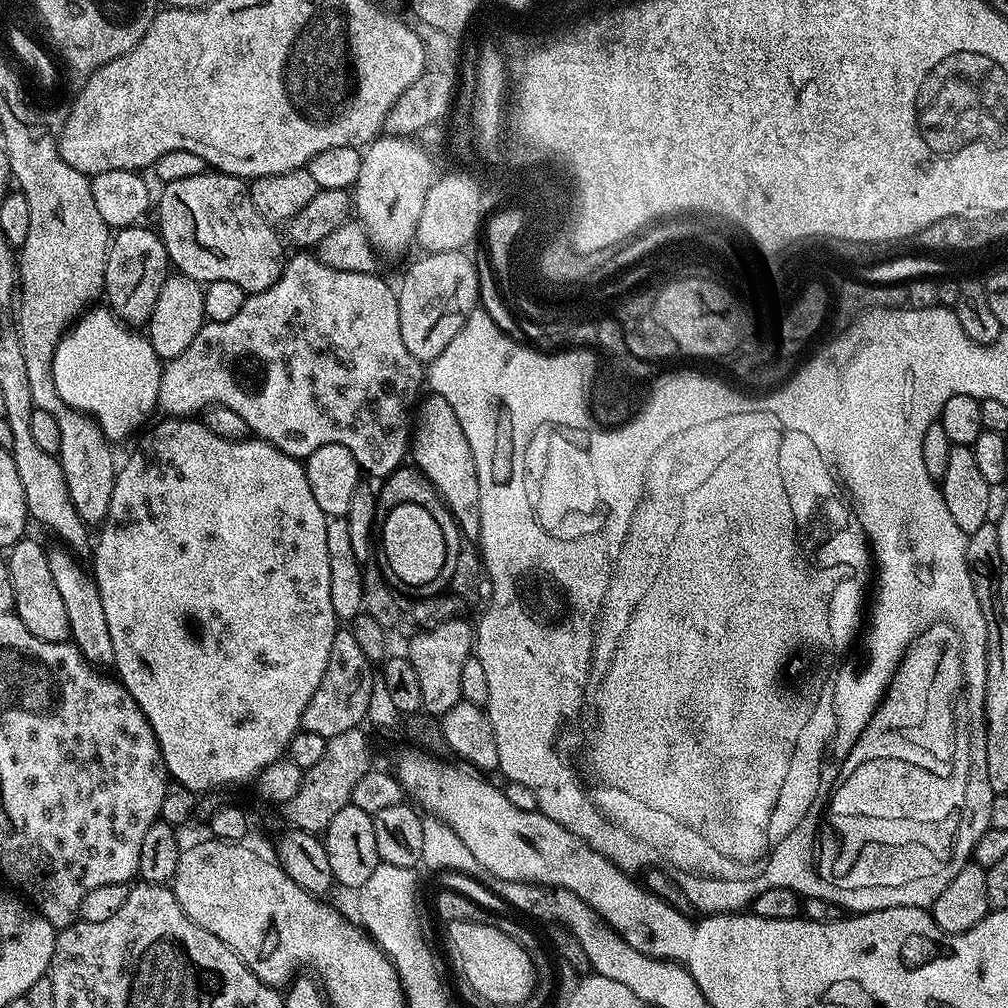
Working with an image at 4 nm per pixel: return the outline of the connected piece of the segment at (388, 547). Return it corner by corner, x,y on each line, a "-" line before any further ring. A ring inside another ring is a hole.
392,504
385,512
388,513
385,516
383,513
378,528
378,544
380,540
389,570
412,588
438,579
450,556
448,558
448,540
444,537
444,528
436,521
437,513
412,504

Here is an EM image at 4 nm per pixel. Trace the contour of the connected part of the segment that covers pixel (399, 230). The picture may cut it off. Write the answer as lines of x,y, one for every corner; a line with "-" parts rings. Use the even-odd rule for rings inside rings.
381,135
363,149
360,158
360,169
354,185
354,216
368,236
368,243
379,255
381,252
384,256
400,256
408,247
413,247
416,238
418,214
422,214
422,204
433,173
432,167
428,165
429,153
420,149
416,142
403,136

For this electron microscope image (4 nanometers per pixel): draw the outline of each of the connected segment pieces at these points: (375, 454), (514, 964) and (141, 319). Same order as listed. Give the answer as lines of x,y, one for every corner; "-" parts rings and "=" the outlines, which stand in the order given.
296,254
292,261
284,264
284,272
278,278
278,282
274,282
274,286
270,286
264,292
249,295
244,301
242,310
238,310
238,314
234,314
230,322
217,324
206,322
198,330
198,338
194,338
194,342
190,342
190,346
186,346
182,354
178,354
178,358
167,361
163,365
156,398
159,411
161,413
164,411
165,417
168,418
192,418
197,415
195,412
203,413
214,407
234,410
234,414
242,414
249,433
265,440
267,444
273,444
279,452
285,452
288,456
306,458
314,450
318,450
318,446
341,444
354,454
354,458
367,475
369,472
372,476
387,478
405,463
409,455
410,413
421,395
420,384
422,388
426,380
426,372
421,361
416,360
414,354
406,350
406,342
402,342
397,299
393,285
391,288
372,272
334,270
316,259
315,255
=
458,921
447,925
448,948
464,975
463,983
472,987
499,1006
513,1004
519,1006
532,996
536,989
536,966
533,953
523,944
508,937
494,925
479,924
474,921
=
133,226
119,229
115,233
108,249
108,261
106,262
106,274
104,275
104,296
107,307
113,316
125,325
147,325
150,314
154,310
154,302
158,302
158,290
162,290
164,281
170,275
170,261
168,252
164,248
164,242
155,231
144,226

